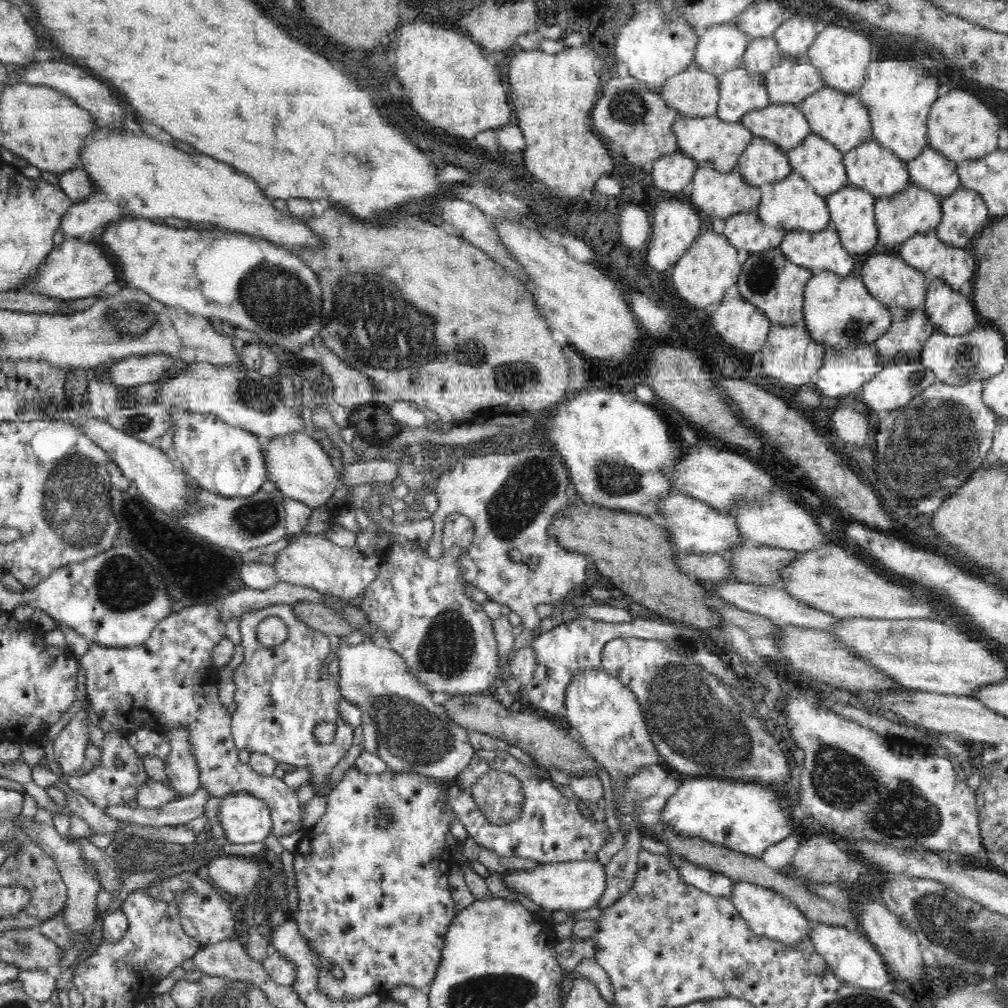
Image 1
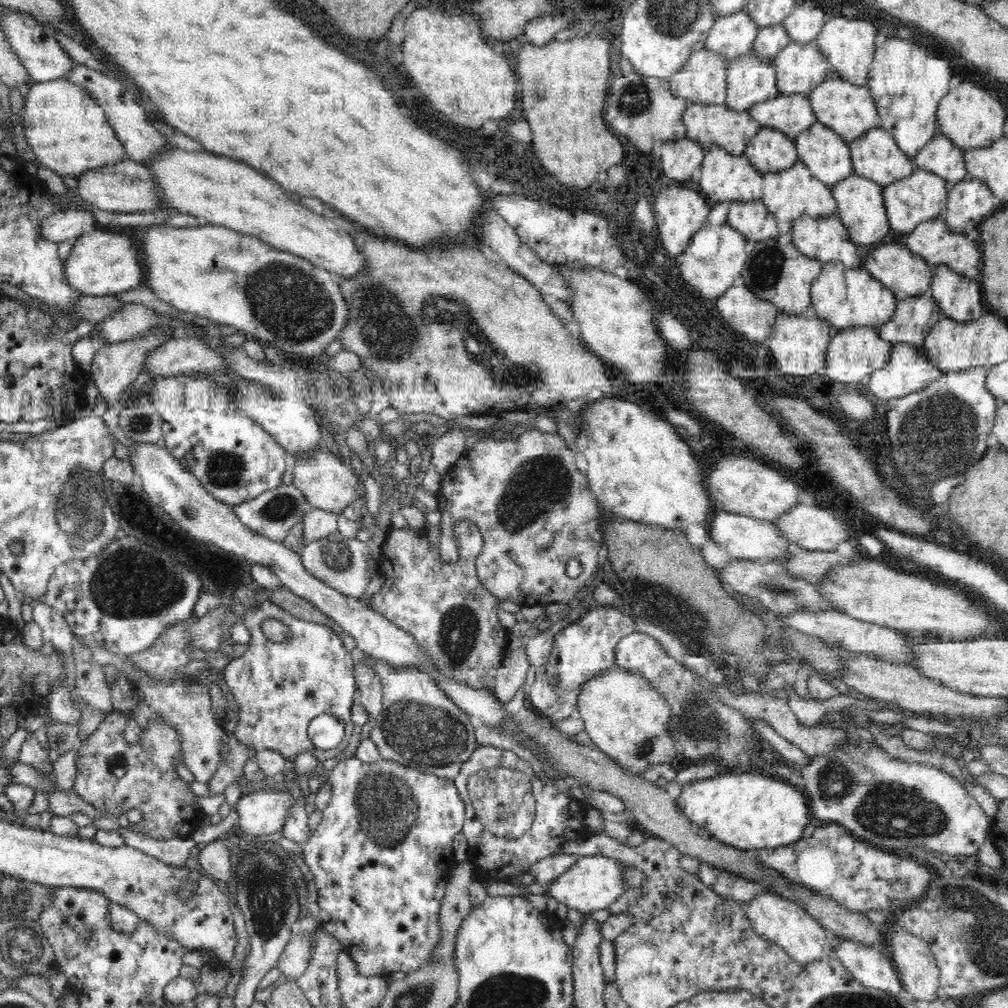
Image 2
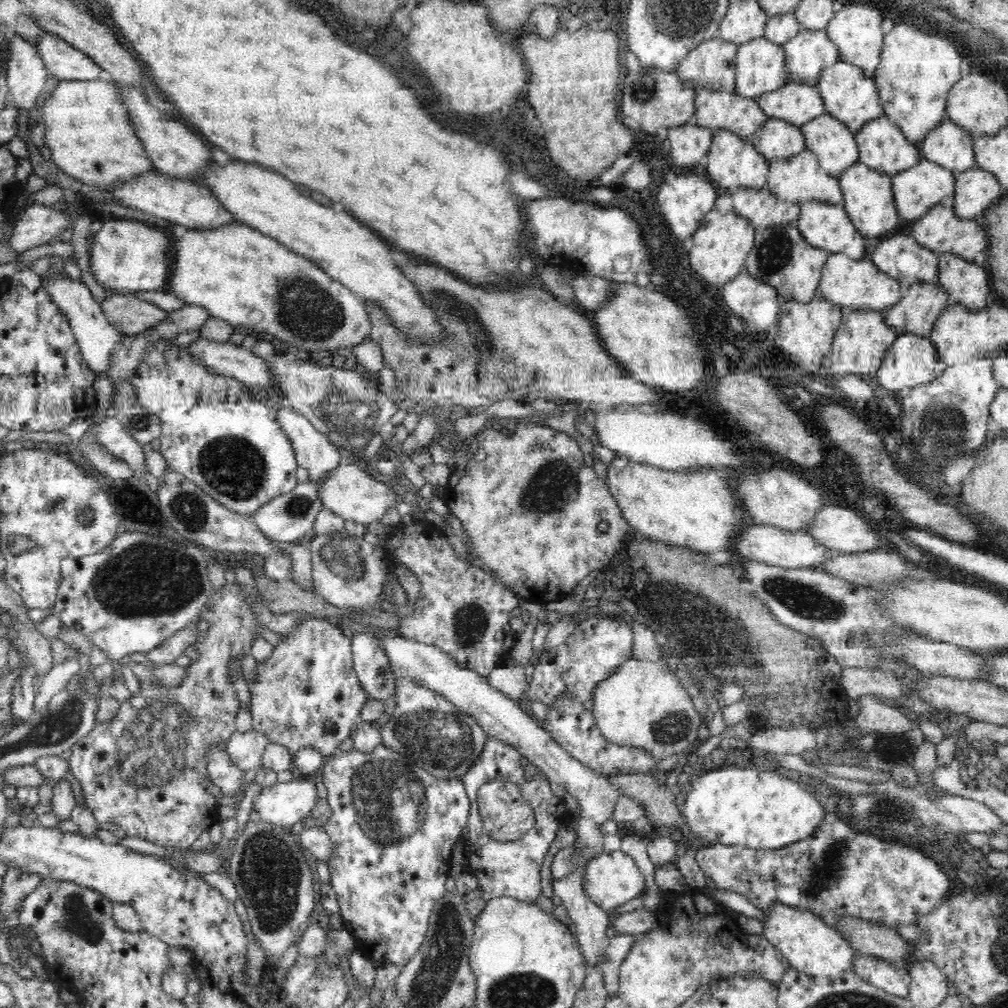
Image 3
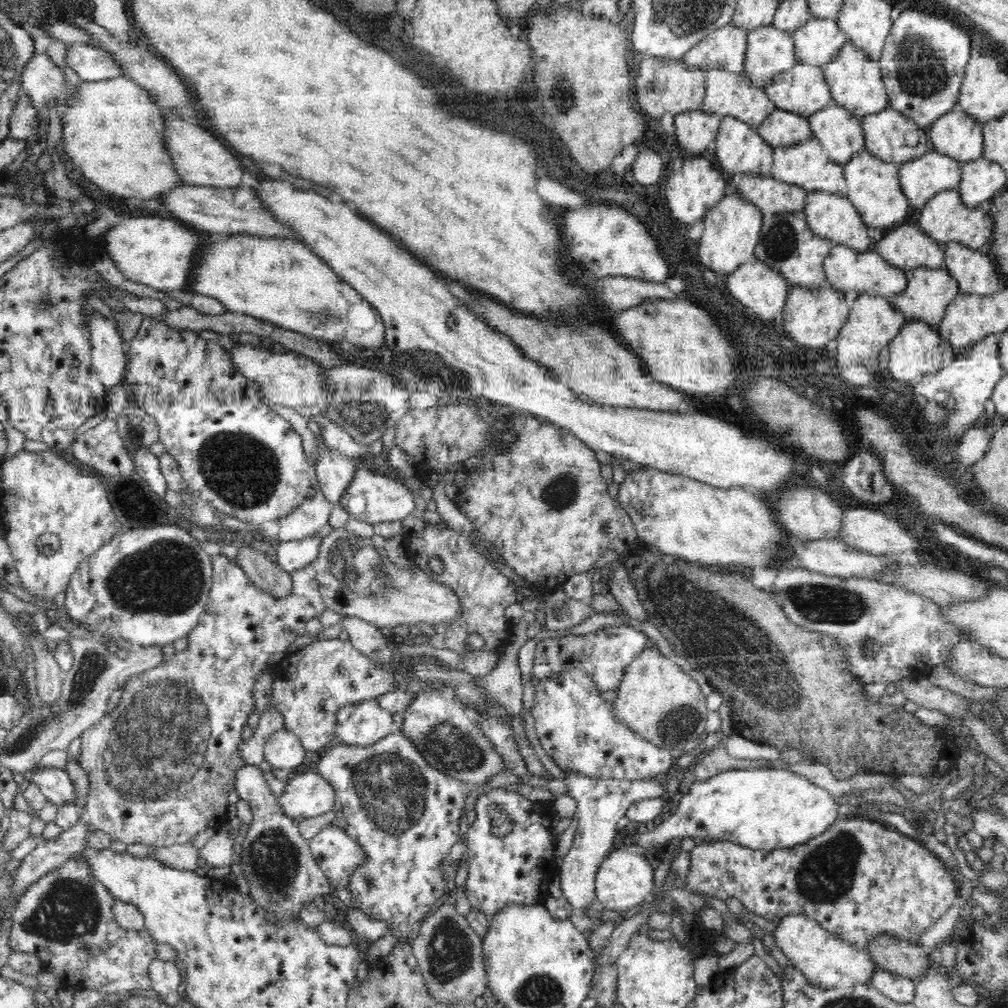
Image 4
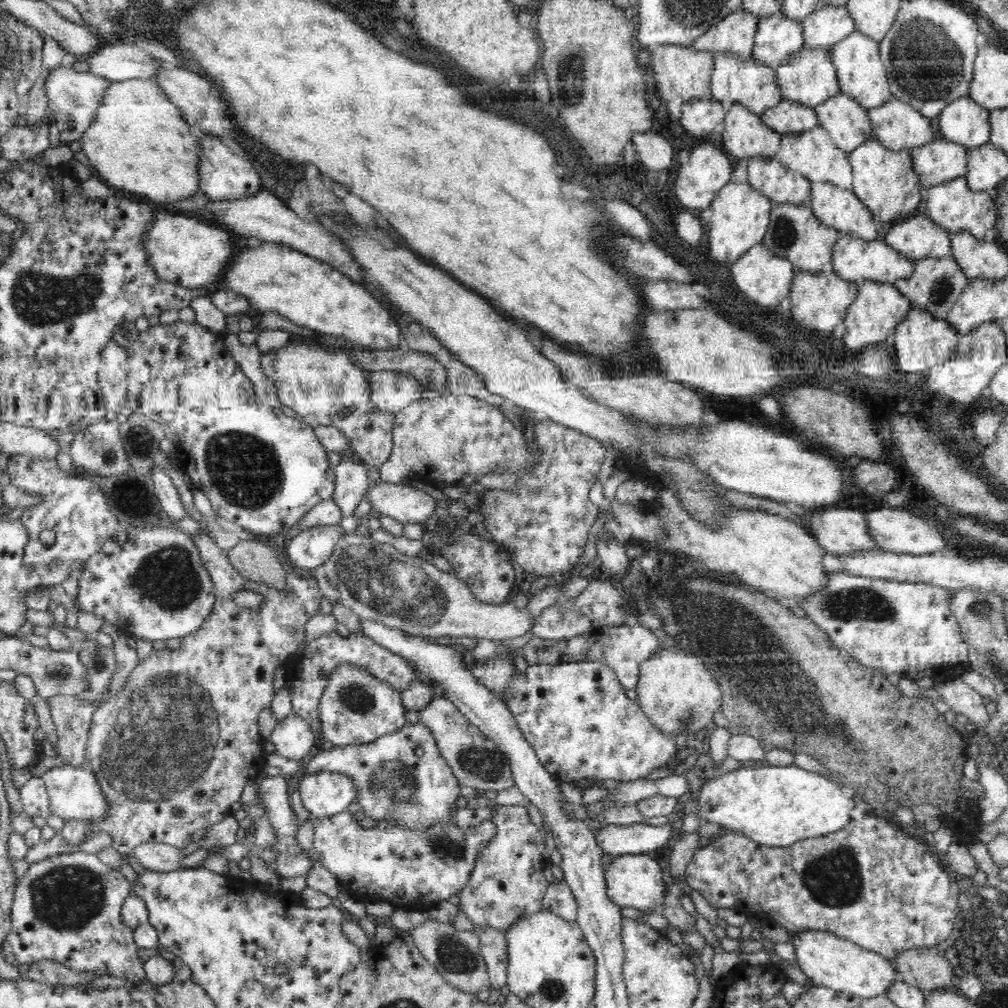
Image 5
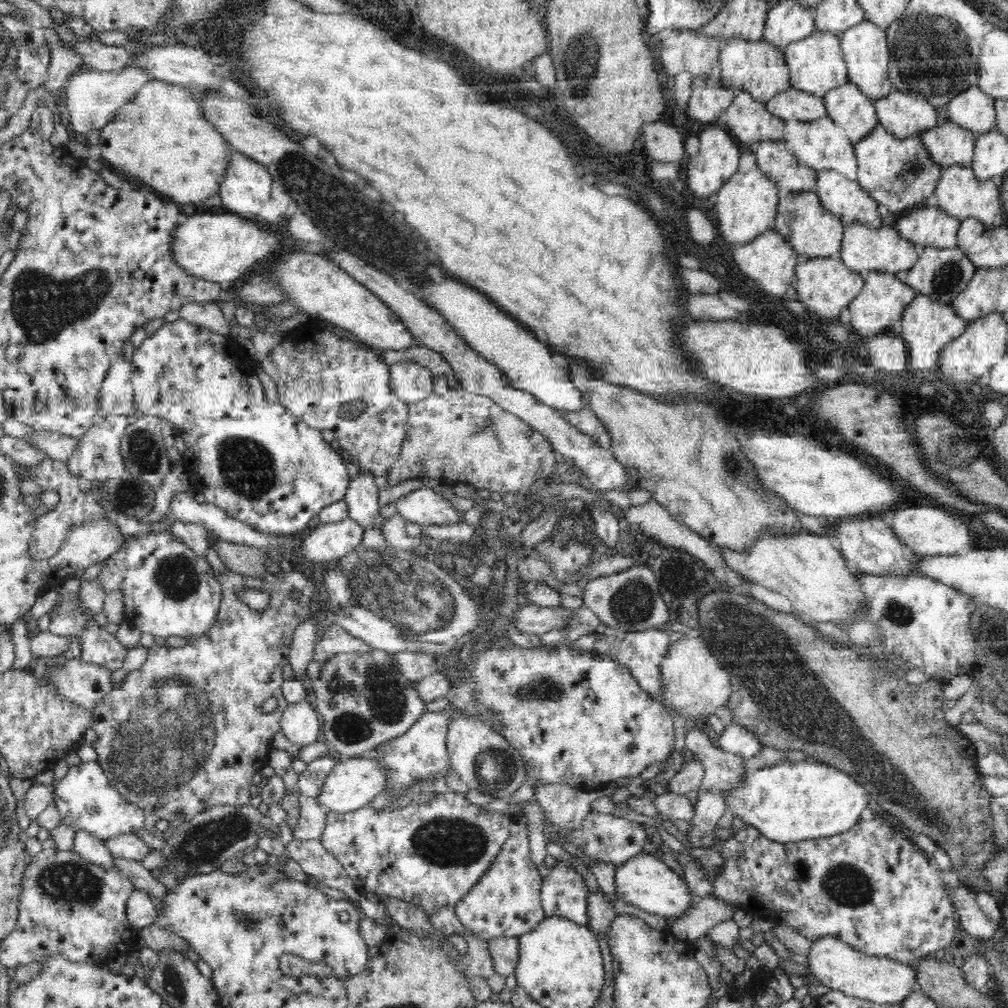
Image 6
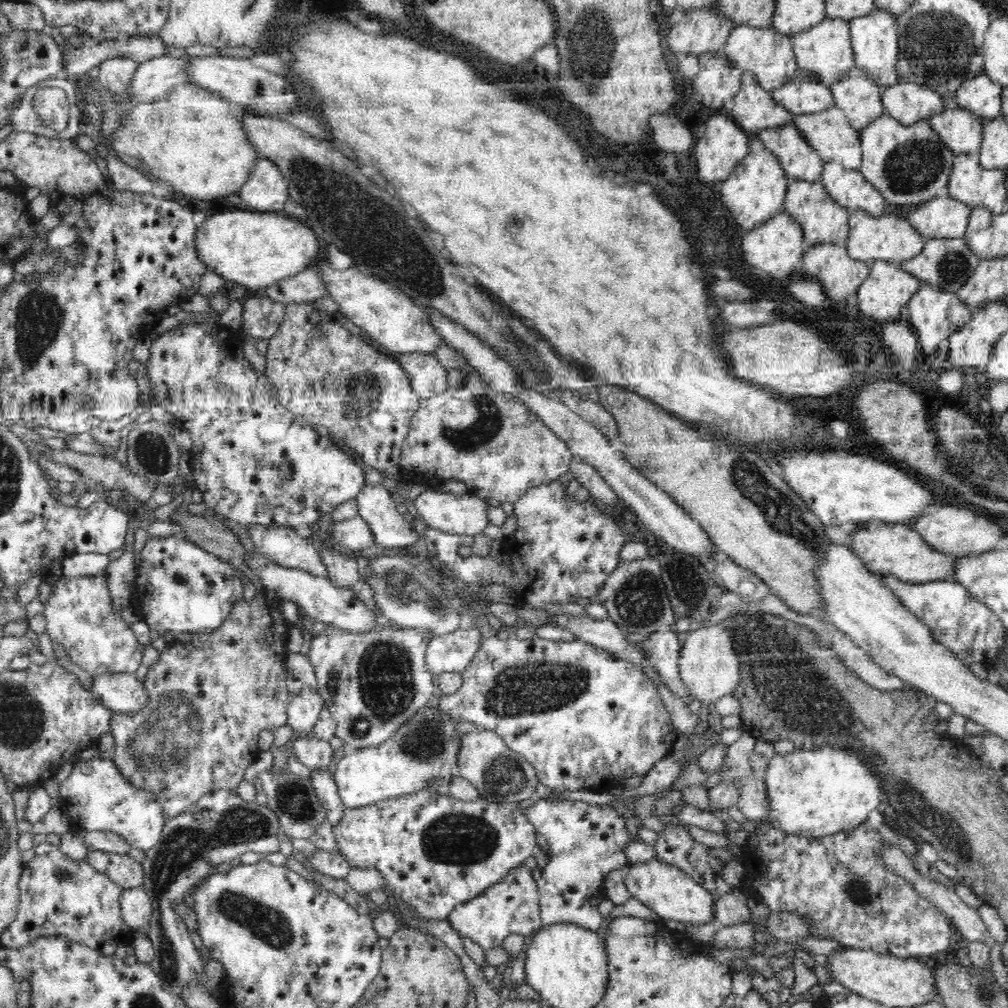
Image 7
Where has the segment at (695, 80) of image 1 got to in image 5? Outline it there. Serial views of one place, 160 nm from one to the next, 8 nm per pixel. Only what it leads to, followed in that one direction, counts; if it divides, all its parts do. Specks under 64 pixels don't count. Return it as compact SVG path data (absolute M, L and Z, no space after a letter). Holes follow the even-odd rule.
M740 6L696 38L692 47L712 52L730 51L744 58L752 57L760 19L760 16Z

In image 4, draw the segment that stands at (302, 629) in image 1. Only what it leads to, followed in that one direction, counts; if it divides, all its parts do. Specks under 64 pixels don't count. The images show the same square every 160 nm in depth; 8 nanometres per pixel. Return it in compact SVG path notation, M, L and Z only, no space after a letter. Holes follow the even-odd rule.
M326 638L308 645L300 652L286 654L278 664L271 666L273 670L272 703L276 703L285 717L285 726L300 737L306 750L322 753L322 748L329 746L333 736L336 712L341 705L380 697L382 694L395 691L402 686L396 683L399 673L403 673L400 663L380 663L356 649L350 640Z

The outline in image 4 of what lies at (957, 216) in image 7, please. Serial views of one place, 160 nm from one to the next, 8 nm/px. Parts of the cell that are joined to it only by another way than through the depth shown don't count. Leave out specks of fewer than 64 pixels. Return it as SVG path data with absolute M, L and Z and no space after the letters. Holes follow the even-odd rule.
M900 224L882 237L876 246L884 259L904 270L944 266L945 244L932 239L919 224Z

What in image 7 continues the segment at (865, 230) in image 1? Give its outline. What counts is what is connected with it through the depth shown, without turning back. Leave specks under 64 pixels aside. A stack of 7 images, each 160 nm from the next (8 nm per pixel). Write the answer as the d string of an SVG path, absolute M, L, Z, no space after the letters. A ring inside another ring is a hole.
M885 112L861 131L860 138L863 150L860 171L884 195L888 204L920 204L948 195L954 151L934 131L929 119L904 125Z

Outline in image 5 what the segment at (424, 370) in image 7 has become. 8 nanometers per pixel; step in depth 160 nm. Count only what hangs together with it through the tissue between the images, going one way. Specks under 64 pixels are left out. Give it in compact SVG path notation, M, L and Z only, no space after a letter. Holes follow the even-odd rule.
M372 371L373 402L380 411L394 413L423 398L422 381L412 373Z

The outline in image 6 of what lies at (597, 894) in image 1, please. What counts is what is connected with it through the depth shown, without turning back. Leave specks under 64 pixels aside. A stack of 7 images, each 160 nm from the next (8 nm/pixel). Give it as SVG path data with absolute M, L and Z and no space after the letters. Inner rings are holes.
M645 851L627 860L616 868L615 899L631 904L639 909L662 917L680 918L684 916L698 899L690 885L682 880L671 864L656 859L652 852Z

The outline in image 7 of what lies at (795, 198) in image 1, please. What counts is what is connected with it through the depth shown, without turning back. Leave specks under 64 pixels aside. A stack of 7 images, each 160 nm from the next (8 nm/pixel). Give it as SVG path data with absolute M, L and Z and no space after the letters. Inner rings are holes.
M834 106L823 112L800 114L794 116L794 120L800 131L807 137L808 143L822 155L822 159L825 162L835 160L835 162L840 162L845 168L861 169L863 158L861 132L852 125L844 108Z

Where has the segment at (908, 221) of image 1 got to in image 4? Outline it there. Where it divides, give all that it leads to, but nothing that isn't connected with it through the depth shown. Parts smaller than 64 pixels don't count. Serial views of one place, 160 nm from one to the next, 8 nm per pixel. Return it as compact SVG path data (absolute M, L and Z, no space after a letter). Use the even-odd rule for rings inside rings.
M936 150L901 164L900 183L910 204L921 209L937 192L954 188L961 182L959 160Z

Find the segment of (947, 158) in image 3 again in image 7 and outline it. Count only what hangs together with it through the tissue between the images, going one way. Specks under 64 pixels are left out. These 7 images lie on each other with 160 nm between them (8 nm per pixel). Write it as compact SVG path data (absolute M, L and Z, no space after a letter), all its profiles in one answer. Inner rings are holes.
M986 72L965 80L955 94L960 108L971 109L983 119L1003 114L1003 88Z

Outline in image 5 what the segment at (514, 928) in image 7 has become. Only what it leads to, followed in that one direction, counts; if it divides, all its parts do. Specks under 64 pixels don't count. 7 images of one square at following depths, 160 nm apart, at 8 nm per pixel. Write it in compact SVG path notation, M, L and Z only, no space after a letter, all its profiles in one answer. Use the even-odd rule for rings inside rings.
M495 803L491 806L495 810L492 819L498 825L497 834L490 846L484 848L468 884L459 892L459 906L475 929L507 931L524 915L535 915L543 910L542 897L549 885L544 877L546 864L542 859L545 841L530 820L526 806L499 806Z

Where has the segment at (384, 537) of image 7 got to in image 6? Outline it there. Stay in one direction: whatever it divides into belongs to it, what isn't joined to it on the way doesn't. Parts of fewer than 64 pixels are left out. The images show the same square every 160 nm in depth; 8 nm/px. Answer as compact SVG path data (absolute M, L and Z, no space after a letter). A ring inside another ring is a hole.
M361 472L352 478L346 492L349 516L366 528L382 530L386 524L388 511L380 507L380 489L374 483L374 476Z

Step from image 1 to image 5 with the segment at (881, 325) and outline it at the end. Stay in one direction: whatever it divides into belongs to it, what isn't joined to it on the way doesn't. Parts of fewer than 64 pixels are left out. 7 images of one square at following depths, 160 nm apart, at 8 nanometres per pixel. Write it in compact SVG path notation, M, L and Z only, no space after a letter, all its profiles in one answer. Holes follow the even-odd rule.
M841 234L836 241L832 256L834 271L849 282L856 282L858 289L865 281L874 280L894 283L898 279L912 276L915 261L891 248L885 240L864 240L858 235Z

